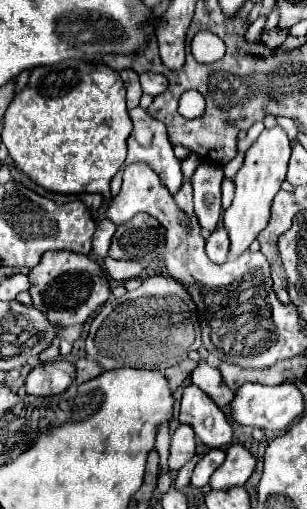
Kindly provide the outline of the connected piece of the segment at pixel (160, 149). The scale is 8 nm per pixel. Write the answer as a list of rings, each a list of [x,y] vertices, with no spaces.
[[[134,107],[130,111],[130,119],[134,123],[134,131],[128,137],[128,157],[126,157],[121,167],[122,170],[114,176],[110,183],[112,196],[116,196],[120,191],[123,169],[125,169],[126,165],[132,165],[132,163],[146,163],[148,167],[152,167],[160,175],[160,179],[166,185],[166,189],[174,195],[176,191],[180,191],[180,187],[184,183],[184,177],[182,177],[181,162],[174,157],[174,151],[172,151],[172,145],[168,141],[166,131],[164,131],[164,125],[156,123],[142,107]]]

